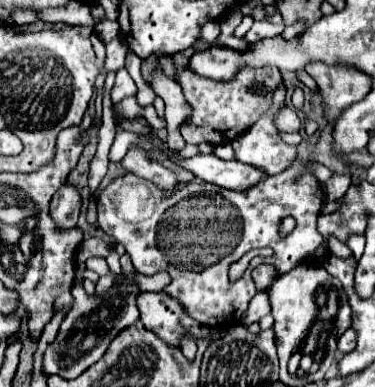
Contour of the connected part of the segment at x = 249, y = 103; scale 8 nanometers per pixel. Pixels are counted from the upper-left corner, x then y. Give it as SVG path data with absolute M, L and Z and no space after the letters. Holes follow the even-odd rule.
M153 52L149 58L145 58L141 62L141 74L149 84L153 82L155 68L161 68L161 72L167 78L181 84L185 100L193 110L191 116L181 126L181 134L187 144L203 144L203 142L213 144L213 146L231 144L233 140L237 140L237 136L247 132L265 114L265 108L269 108L269 100L273 98L275 86L271 86L269 70L254 70L245 67L239 70L229 82L217 82L211 78L199 76L189 68L185 68L183 72L177 74L177 66L171 56L167 56L163 52ZM261 82L267 82L267 86L261 86Z

